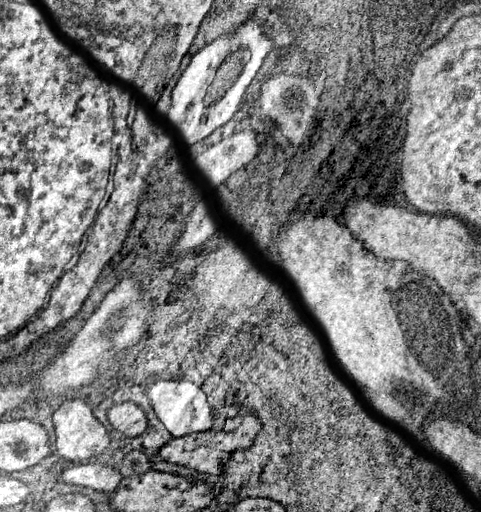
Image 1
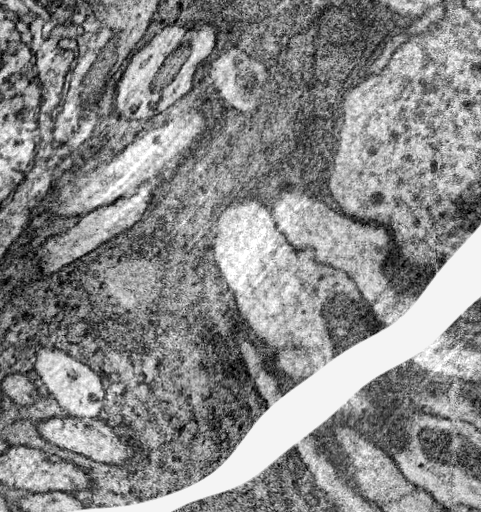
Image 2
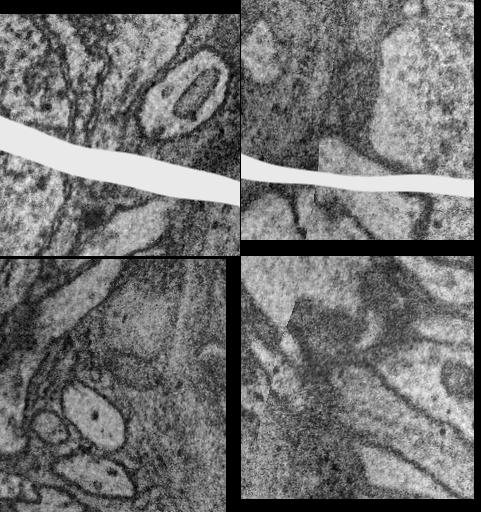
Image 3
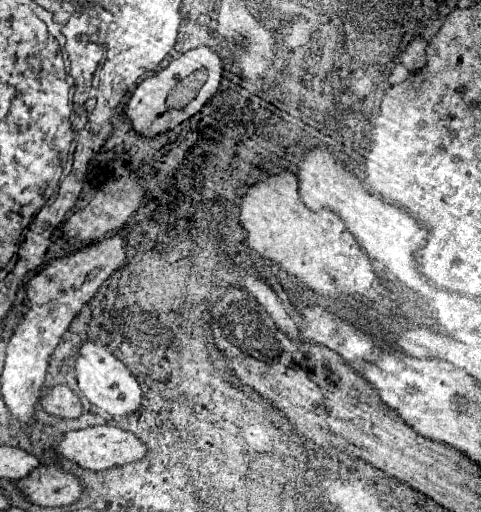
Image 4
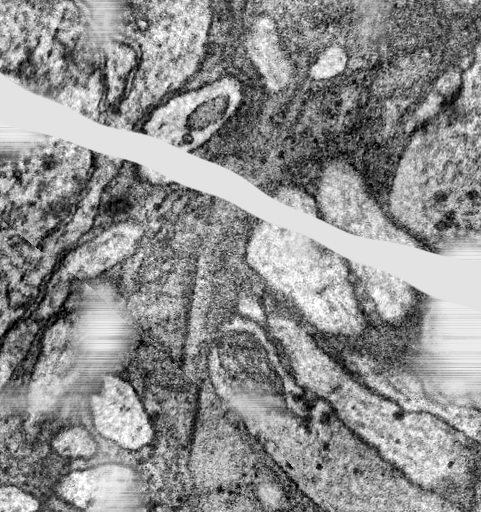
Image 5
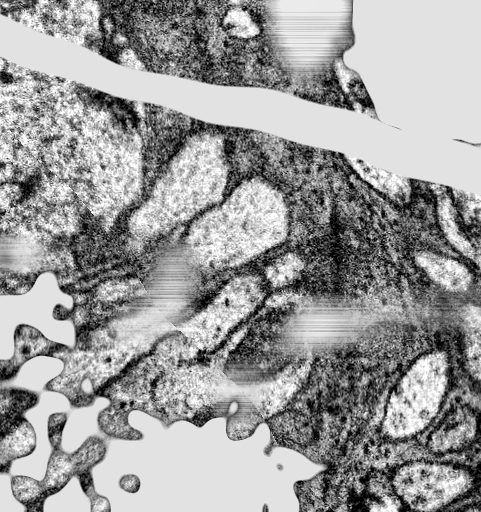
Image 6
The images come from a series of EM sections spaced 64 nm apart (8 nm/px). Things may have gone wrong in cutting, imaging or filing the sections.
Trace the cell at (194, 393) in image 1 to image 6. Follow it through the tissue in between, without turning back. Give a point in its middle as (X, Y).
(416, 402)

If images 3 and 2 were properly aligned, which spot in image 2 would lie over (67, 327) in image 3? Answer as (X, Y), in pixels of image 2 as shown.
(40, 281)

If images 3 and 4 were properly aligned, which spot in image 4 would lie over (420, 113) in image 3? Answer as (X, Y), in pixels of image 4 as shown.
(421, 160)

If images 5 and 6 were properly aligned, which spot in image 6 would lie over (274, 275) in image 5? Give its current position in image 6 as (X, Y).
(250, 254)

